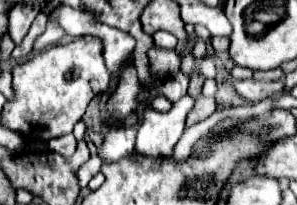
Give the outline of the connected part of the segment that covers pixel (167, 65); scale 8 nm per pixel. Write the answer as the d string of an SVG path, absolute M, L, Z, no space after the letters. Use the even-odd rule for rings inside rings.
M150 48L148 52L150 56L150 64L152 64L152 72L158 76L158 78L164 78L168 74L176 74L180 70L180 56L174 52L174 50L168 50L168 48Z

